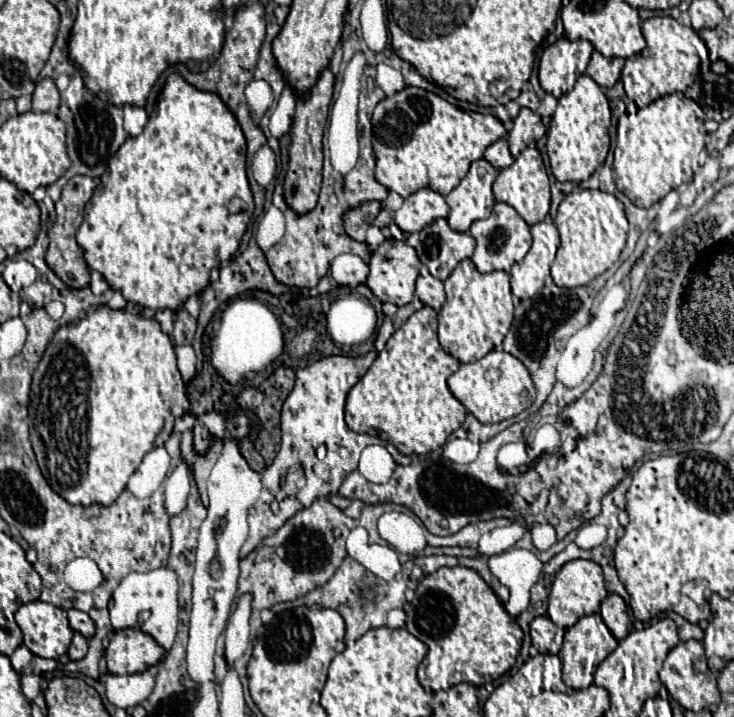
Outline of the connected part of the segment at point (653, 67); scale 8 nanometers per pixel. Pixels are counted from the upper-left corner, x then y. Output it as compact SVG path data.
M656 15L644 21L642 35L646 39L646 47L638 55L626 59L621 73L625 94L628 93L638 108L646 107L648 103L676 91L684 93L700 75L702 65L703 69L704 64L710 66L708 49L698 33L692 27L680 25L672 17Z

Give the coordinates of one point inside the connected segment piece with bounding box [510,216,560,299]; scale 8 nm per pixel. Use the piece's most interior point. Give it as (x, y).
(528, 276)

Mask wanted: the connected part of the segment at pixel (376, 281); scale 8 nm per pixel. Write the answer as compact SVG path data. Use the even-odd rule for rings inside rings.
M386 239L370 259L370 275L366 279L366 285L372 289L372 293L382 301L382 303L394 303L394 305L406 305L414 299L414 281L420 273L422 263L418 261L416 251L396 239Z

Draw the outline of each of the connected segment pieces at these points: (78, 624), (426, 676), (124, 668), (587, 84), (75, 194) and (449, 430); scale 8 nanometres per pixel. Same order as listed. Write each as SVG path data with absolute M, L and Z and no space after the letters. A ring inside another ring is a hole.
M68 609L68 621L70 621L70 627L78 633L82 633L86 639L90 639L94 635L94 621L90 621L90 617L84 613L84 611L78 611L78 609Z
M442 567L426 575L416 589L414 611L406 629L428 645L428 655L418 667L418 679L432 691L458 683L484 685L498 679L514 667L524 637L494 591L468 567Z
M140 629L114 631L110 645L104 651L108 673L126 675L142 673L156 665L164 655L164 649Z
M582 75L578 77L574 89L566 95L562 95L558 99L558 109L552 115L550 127L548 127L548 141L546 141L546 149L548 149L548 157L550 157L550 169L554 173L554 177L558 181L584 181L588 179L606 159L608 155L608 147L610 147L609 127L611 125L611 109L610 102L606 99L604 91L594 83L592 77Z
M72 177L64 189L62 189L62 197L56 203L56 219L50 223L48 227L48 237L50 237L50 247L46 251L46 263L48 267L72 289L82 289L90 283L90 269L82 257L82 249L76 243L76 231L82 223L84 217L84 207L90 201L94 193L94 181L90 177Z
M422 307L408 321L394 331L388 339L386 349L376 357L366 375L350 389L346 397L346 425L356 433L376 435L388 443L392 443L402 455L426 455L444 445L444 441L464 423L466 409L464 405L450 393L446 379L458 371L460 361L446 353L436 337L436 311L430 307Z

